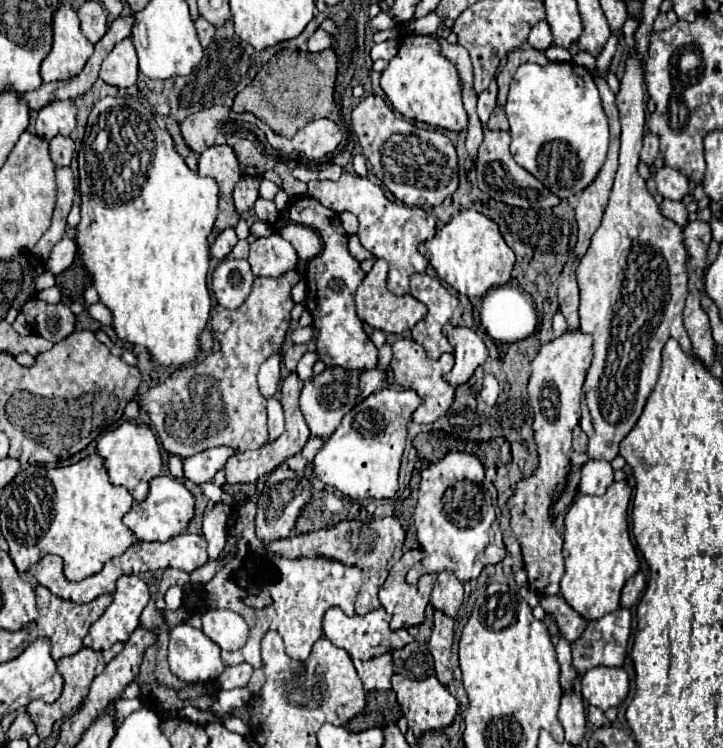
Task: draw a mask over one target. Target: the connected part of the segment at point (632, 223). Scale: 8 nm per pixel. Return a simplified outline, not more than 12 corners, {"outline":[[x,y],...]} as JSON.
{"outline":[[644,67],[620,167],[576,275],[588,459],[614,461],[668,337],[692,351],[682,227],[638,173]]}

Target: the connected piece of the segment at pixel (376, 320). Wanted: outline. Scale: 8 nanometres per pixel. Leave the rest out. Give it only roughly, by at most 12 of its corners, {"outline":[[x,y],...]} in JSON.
{"outline":[[376,259],[356,291],[356,313],[388,335],[426,315],[412,295],[386,287],[388,263]]}

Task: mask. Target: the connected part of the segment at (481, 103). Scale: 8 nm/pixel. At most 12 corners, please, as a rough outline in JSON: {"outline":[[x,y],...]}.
{"outline":[[496,81],[478,95],[478,117],[486,125],[496,105]]}

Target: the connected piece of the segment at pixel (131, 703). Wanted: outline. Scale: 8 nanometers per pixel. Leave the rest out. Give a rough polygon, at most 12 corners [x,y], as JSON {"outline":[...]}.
{"outline":[[120,699],[116,703],[116,725],[136,709],[140,699]]}

